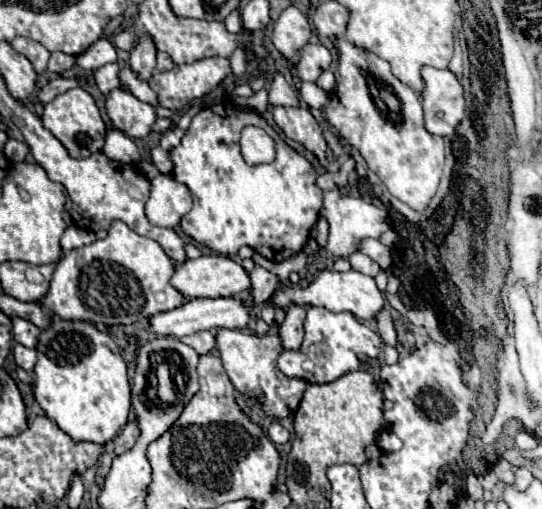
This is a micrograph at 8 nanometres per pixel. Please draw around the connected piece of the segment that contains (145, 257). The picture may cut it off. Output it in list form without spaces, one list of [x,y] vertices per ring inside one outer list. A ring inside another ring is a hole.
[[[114,221],[106,239],[98,239],[86,247],[64,253],[64,257],[58,261],[54,269],[54,277],[42,301],[42,307],[58,315],[60,319],[68,319],[68,321],[92,321],[108,327],[130,325],[150,317],[150,313],[176,309],[184,303],[184,295],[170,285],[172,275],[174,275],[174,263],[164,253],[158,241],[138,235],[122,221]]]

